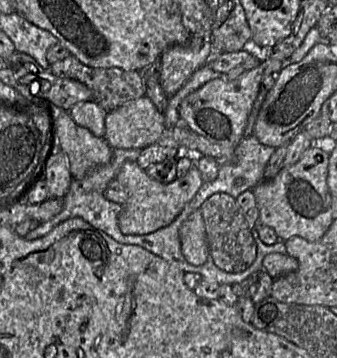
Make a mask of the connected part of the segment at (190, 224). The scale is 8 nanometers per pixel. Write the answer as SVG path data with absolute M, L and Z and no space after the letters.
M200 209L193 211L181 224L179 238L182 254L188 263L201 266L207 261L209 247Z

